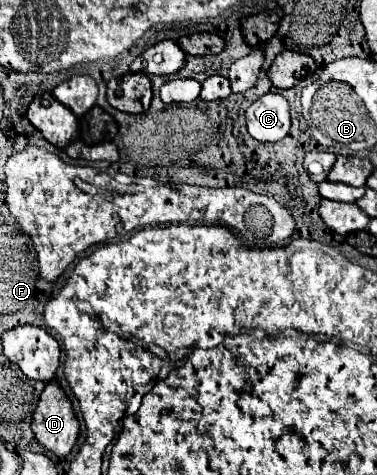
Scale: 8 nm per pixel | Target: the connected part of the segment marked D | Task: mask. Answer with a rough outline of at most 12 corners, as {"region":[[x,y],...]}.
{"region":[[50,380],[34,410],[32,432],[68,456],[80,422],[60,384]]}

